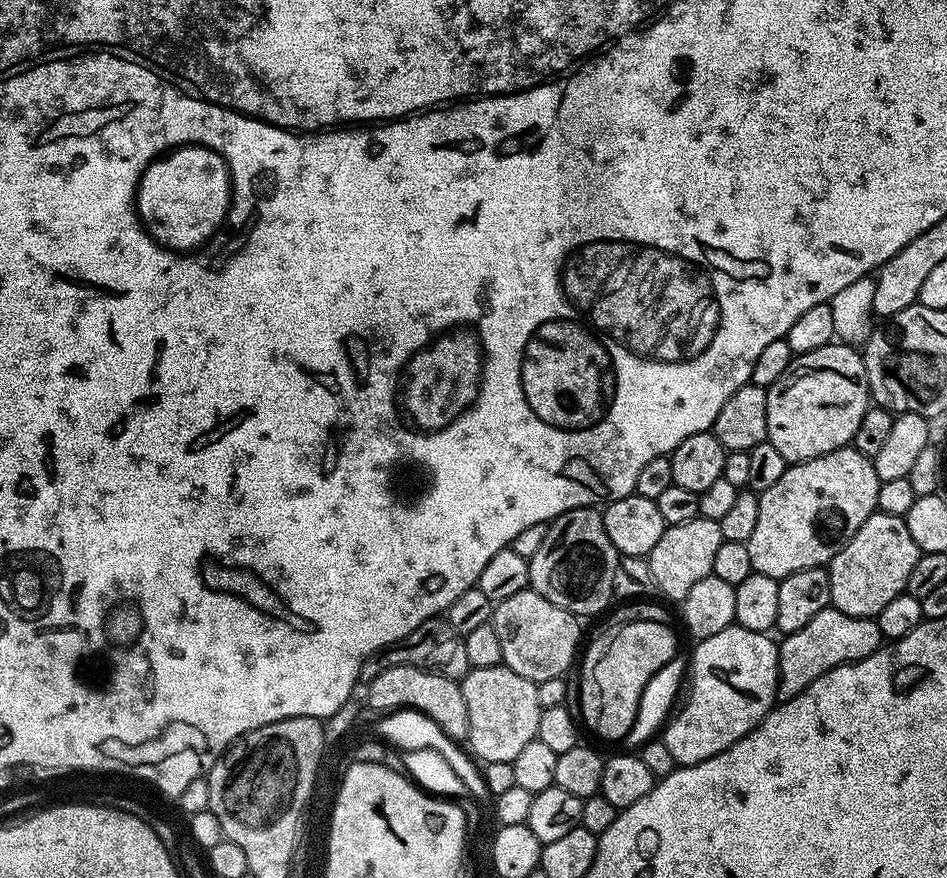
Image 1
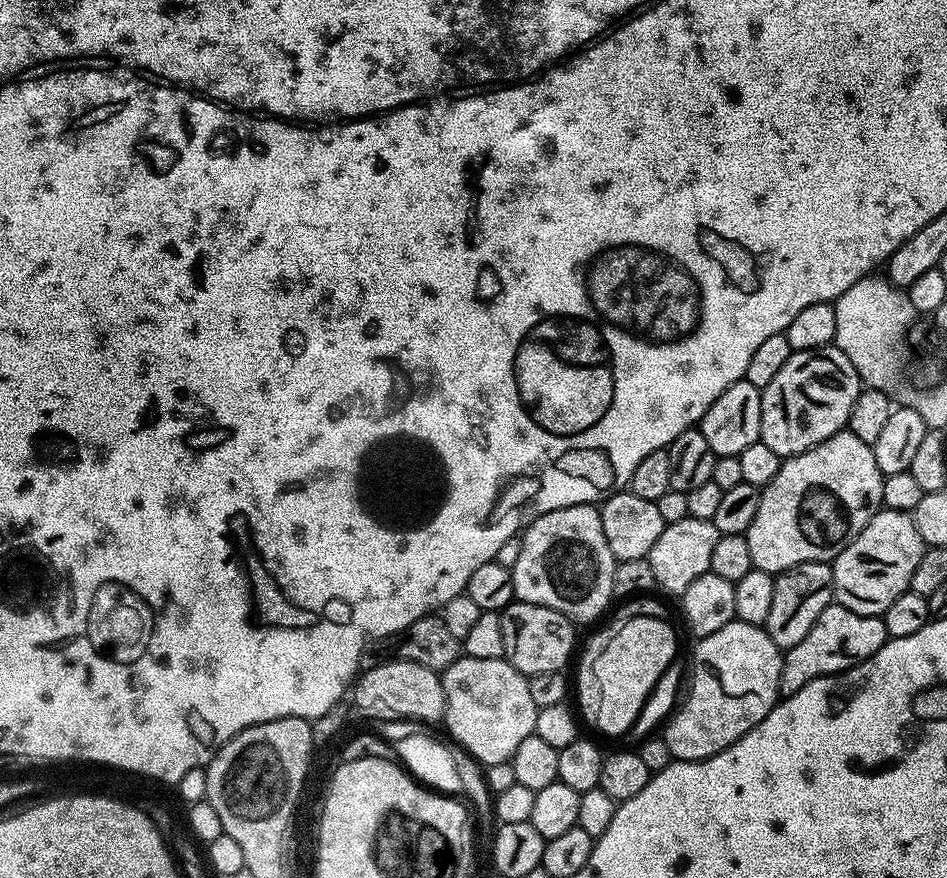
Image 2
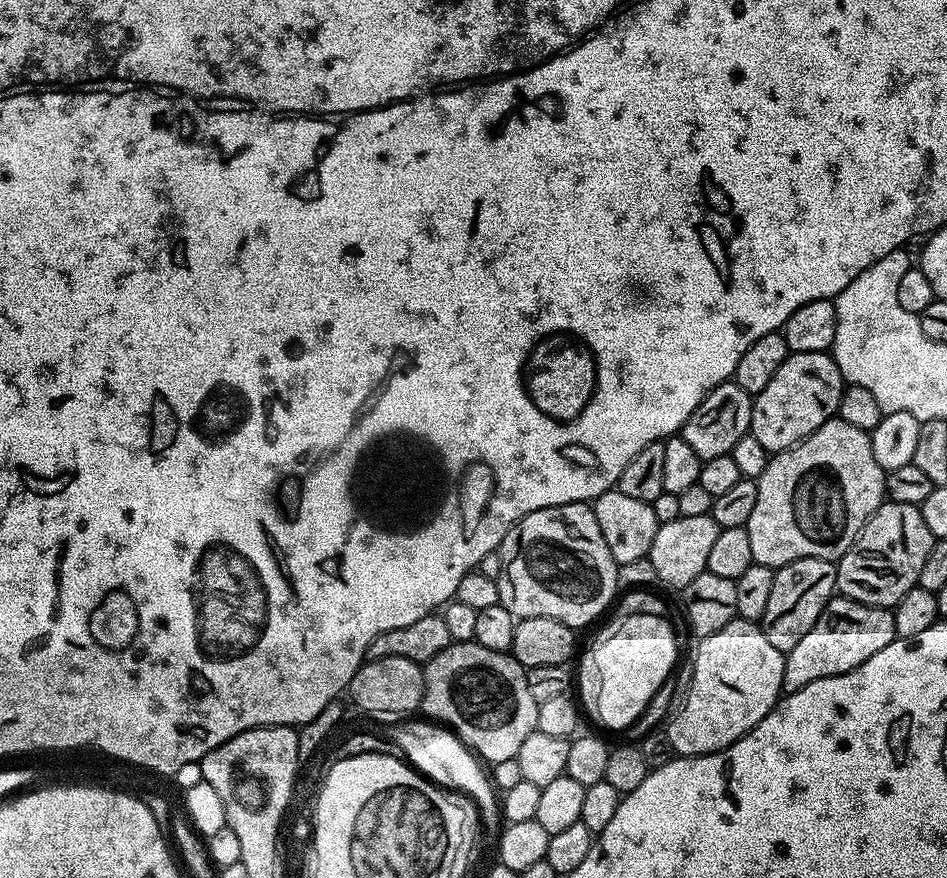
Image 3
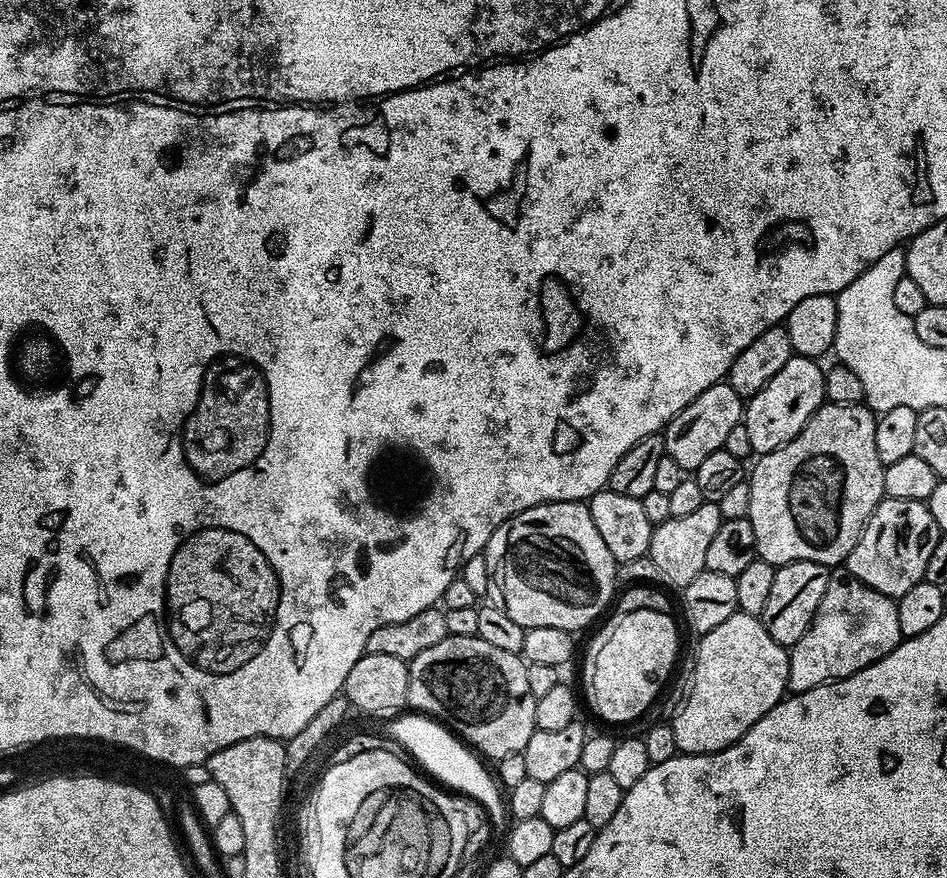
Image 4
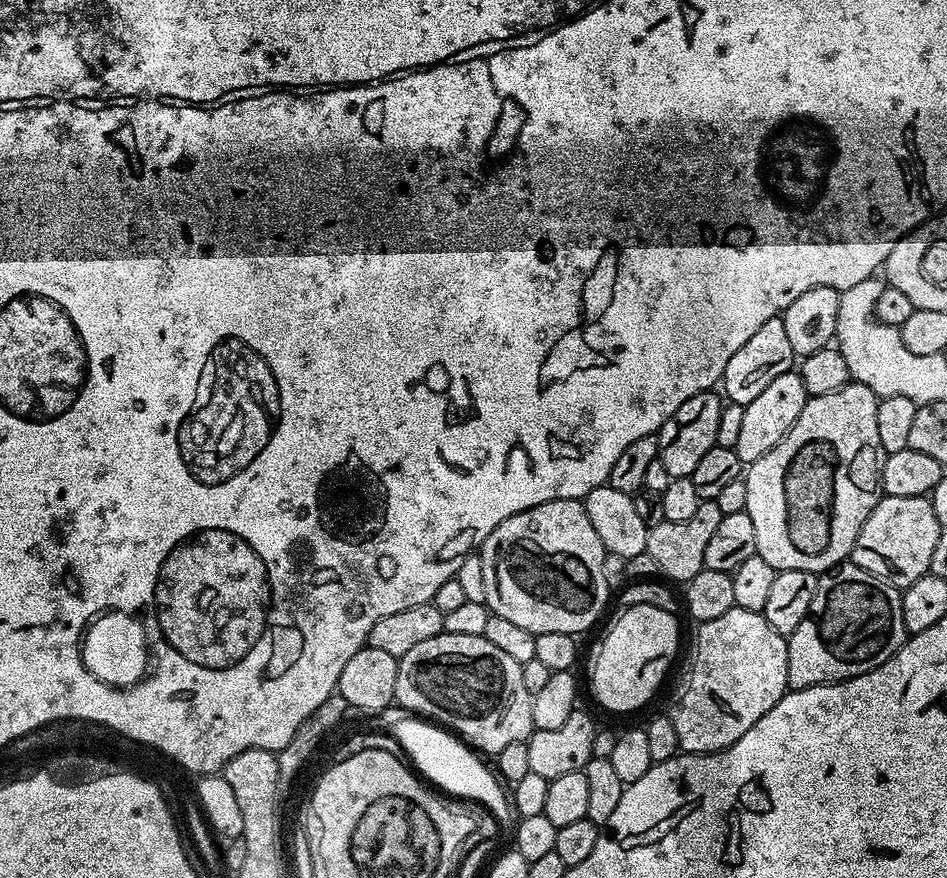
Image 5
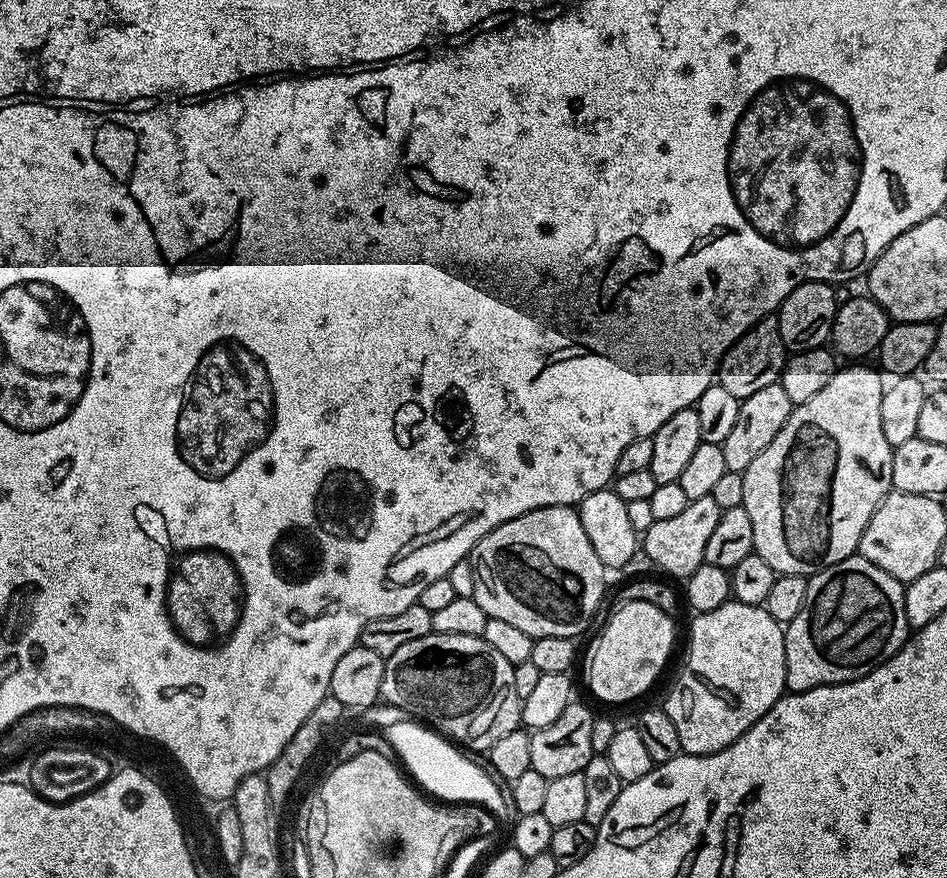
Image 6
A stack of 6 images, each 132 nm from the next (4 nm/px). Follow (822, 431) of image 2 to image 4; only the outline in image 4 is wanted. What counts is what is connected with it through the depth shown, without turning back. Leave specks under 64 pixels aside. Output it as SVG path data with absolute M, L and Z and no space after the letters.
M793 354L790 362L762 386L755 394L747 397L744 406L742 423L746 426L746 435L750 438L753 453L763 454L781 448L790 442L806 426L806 422L825 403L823 367L819 368L817 361L810 356Z

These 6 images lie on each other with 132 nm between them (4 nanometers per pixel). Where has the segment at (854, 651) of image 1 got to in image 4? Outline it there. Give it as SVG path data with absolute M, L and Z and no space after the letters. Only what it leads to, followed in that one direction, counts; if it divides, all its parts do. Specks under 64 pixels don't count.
M843 578L844 580L829 579L826 586L826 594L822 594L822 602L816 611L816 617L812 619L812 625L806 630L806 634L802 634L802 638L798 638L796 644L791 645L788 654L788 687L789 693L805 692L819 684L828 684L832 680L841 680L850 674L854 674L858 670L862 670L866 666L870 666L874 662L878 662L886 654L890 654L890 650L894 650L900 645L902 639L900 627L898 626L898 610L896 609L896 600L890 596L882 595L878 590L874 590L870 586L866 586L861 580L853 580L851 578Z

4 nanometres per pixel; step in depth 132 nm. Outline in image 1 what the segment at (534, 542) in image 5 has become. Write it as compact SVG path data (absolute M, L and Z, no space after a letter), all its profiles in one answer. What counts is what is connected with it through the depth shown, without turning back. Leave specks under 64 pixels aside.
M595 507L575 508L563 512L548 524L548 533L546 538L542 538L542 546L538 546L538 554L534 554L528 562L528 582L531 591L542 594L542 598L554 602L554 606L562 606L573 616L585 618L613 603L612 587L617 563L618 553L604 529L603 515Z

